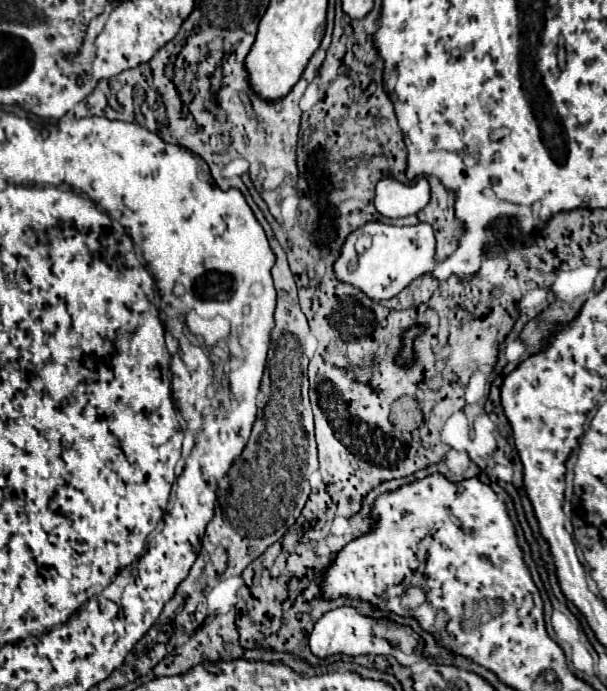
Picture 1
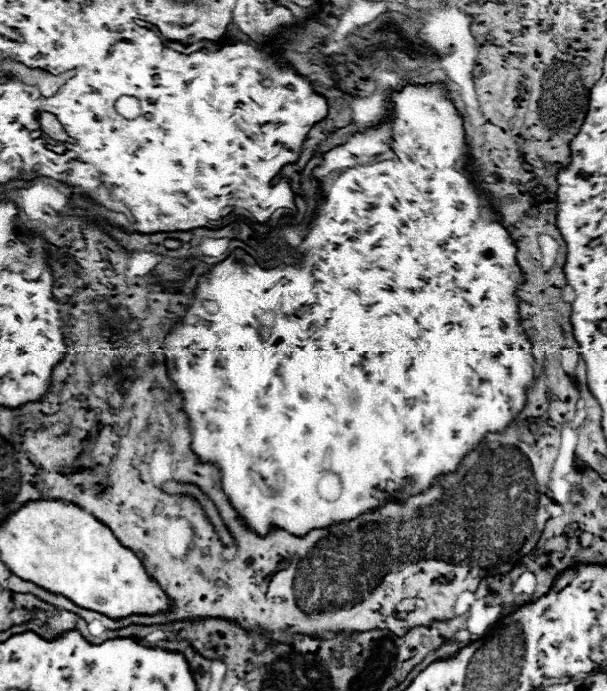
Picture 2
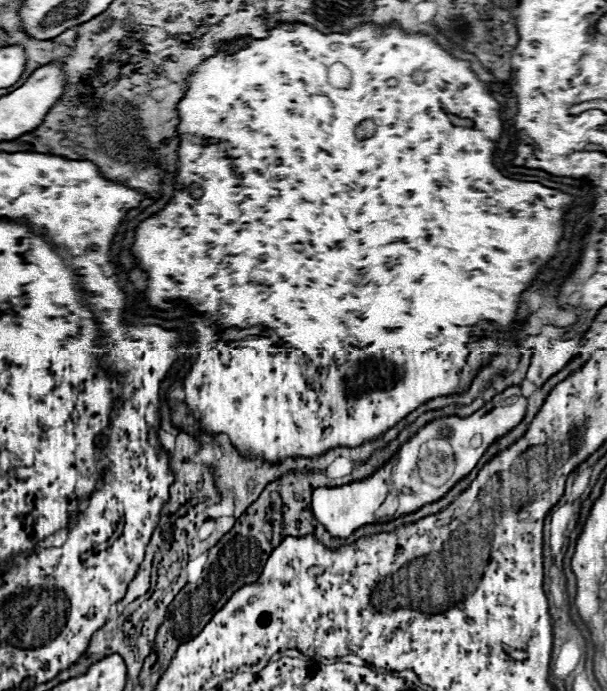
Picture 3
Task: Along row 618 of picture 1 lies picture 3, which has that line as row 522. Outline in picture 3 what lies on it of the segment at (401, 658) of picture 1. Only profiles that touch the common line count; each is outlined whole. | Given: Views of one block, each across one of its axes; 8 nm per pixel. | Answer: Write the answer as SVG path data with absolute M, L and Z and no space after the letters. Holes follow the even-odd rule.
M512 386L498 394L490 404L466 418L448 416L432 420L368 480L338 488L316 488L312 494L312 512L316 520L332 538L342 540L354 534L360 526L374 522L374 512L384 504L390 490L396 490L396 496L402 504L402 514L418 512L422 506L444 498L448 490L452 490L464 476L470 474L470 470L474 470L478 460L498 438L506 436L516 424L520 424L528 408L528 396L522 394L522 386Z

